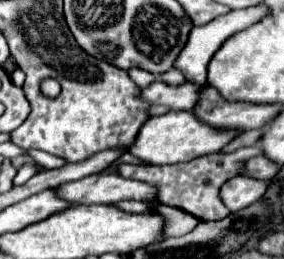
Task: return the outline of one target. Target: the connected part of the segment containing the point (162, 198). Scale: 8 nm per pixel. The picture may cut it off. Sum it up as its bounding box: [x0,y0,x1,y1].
[117,145,261,221]

